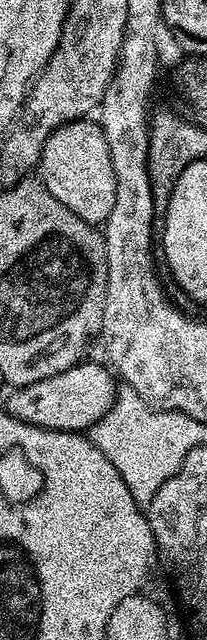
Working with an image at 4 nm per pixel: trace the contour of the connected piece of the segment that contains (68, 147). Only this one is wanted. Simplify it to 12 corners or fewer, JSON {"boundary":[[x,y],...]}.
{"boundary":[[69,121],[44,143],[40,180],[105,226],[116,175],[101,124]]}

